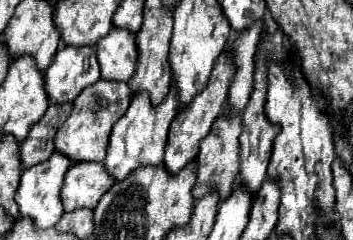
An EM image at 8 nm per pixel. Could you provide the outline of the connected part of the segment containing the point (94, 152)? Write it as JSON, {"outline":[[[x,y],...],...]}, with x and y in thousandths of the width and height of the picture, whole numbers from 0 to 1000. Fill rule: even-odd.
{"outline":[[[283,325],[272,350],[238,367],[238,383],[210,417],[204,475],[170,525],[153,575],[159,625],[215,675],[295,675],[317,525],[329,517],[329,500],[340,500],[340,483],[351,483],[368,417],[374,417],[374,375],[357,342],[312,342]]]}

